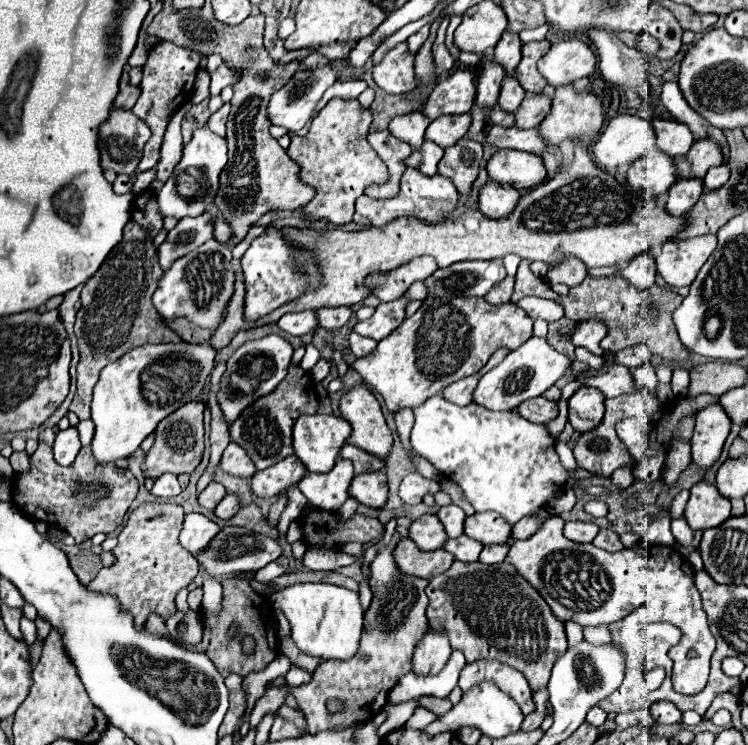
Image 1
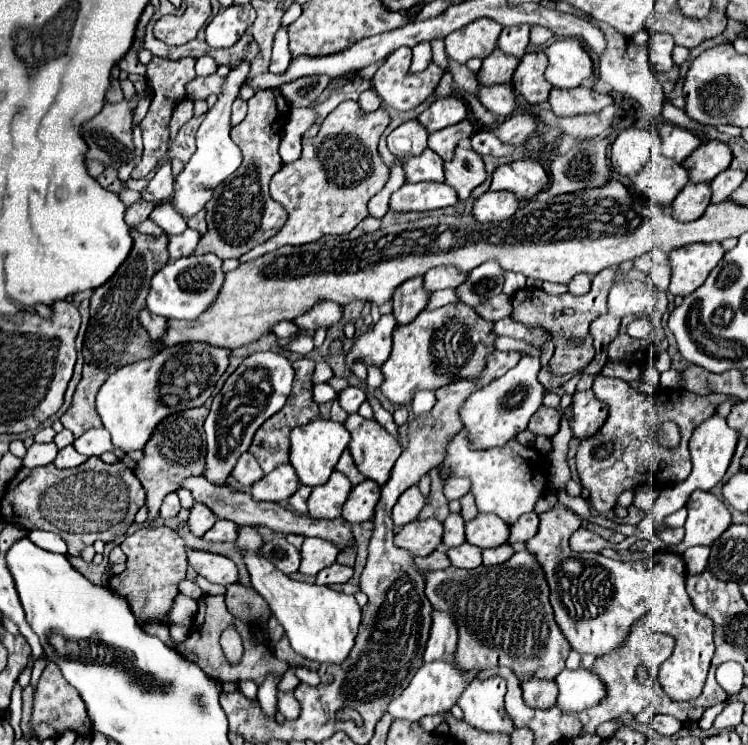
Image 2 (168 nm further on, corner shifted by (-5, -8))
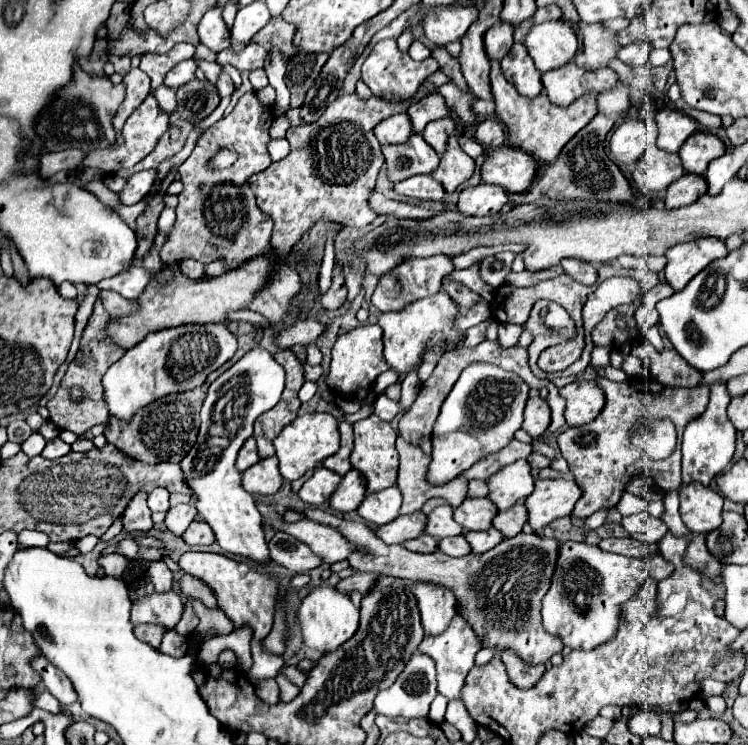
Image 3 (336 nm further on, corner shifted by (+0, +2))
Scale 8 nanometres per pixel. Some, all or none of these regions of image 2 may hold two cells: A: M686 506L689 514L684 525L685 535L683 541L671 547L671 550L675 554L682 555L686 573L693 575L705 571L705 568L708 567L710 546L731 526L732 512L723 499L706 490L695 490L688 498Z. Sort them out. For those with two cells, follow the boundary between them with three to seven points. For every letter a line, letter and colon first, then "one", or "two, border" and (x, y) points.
A: two, border (709, 547), (702, 544), (693, 545), (682, 555)

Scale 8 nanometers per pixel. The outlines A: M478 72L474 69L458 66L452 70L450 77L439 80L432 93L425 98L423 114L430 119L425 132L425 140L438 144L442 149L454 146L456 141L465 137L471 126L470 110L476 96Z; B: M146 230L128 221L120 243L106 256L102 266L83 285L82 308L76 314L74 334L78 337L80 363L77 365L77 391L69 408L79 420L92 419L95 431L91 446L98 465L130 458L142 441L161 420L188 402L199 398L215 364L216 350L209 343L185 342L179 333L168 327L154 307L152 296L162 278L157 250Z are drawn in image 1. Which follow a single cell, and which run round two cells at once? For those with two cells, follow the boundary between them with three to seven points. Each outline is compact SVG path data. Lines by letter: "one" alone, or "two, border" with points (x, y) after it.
A: two, border (469, 113), (442, 114), (431, 120)
B: two, border (184, 341), (139, 345), (110, 361), (99, 372), (98, 379), (93, 385), (90, 418)

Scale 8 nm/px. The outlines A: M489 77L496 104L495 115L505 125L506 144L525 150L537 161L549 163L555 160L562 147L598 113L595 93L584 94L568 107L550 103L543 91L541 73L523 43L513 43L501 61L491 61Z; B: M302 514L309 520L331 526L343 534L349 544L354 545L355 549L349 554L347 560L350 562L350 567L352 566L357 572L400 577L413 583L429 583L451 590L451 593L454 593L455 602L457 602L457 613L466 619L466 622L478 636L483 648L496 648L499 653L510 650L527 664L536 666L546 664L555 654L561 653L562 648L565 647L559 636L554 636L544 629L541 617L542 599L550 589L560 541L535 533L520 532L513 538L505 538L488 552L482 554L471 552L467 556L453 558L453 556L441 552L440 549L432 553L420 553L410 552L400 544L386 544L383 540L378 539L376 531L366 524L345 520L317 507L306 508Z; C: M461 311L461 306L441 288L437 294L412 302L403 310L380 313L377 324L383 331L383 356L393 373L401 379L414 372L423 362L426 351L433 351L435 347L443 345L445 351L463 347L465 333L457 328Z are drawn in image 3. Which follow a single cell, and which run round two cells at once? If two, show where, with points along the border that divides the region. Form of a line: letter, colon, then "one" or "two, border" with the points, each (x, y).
A: two, border (499, 61), (501, 74), (522, 95), (533, 97), (542, 91)
B: one
C: one

